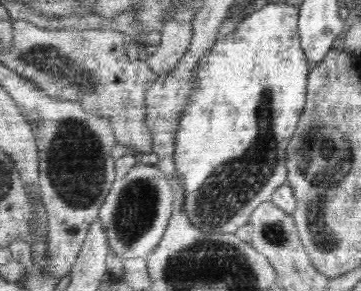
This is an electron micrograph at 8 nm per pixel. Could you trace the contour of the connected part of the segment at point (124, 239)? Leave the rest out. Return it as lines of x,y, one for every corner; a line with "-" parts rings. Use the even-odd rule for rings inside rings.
136,163
128,171
125,177
116,179
113,188
103,201
99,210
98,218
107,234
111,252
119,259
146,258
157,247
161,237
165,233
172,212
174,211
174,189
164,173
156,165
143,165

